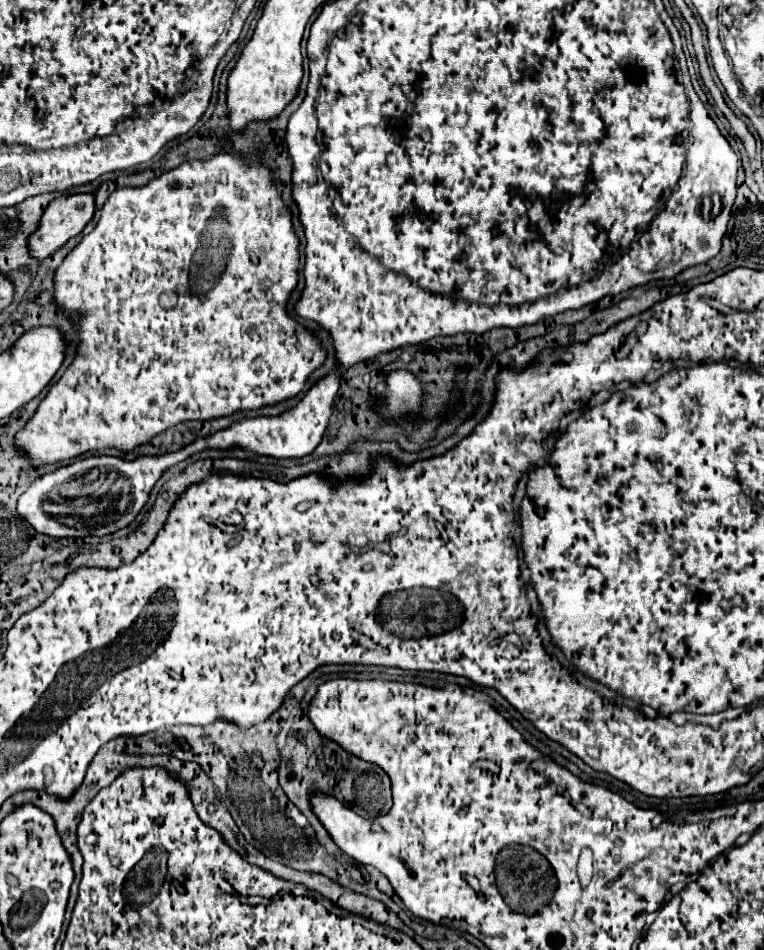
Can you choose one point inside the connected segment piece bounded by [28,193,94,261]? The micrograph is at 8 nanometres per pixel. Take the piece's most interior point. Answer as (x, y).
(65, 217)

